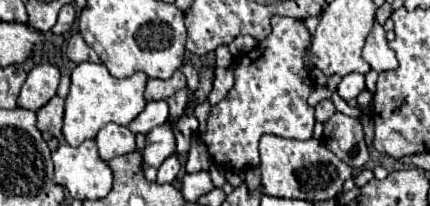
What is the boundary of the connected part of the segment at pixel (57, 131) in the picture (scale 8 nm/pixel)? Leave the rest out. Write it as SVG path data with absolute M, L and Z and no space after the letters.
M52 97L42 109L36 111L38 121L36 127L40 131L46 131L54 135L56 139L62 137L62 121L64 121L64 99L62 97Z

